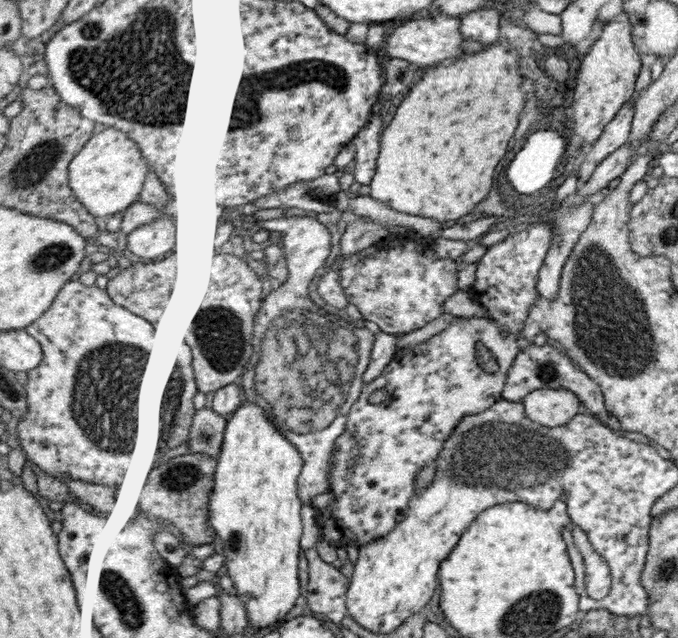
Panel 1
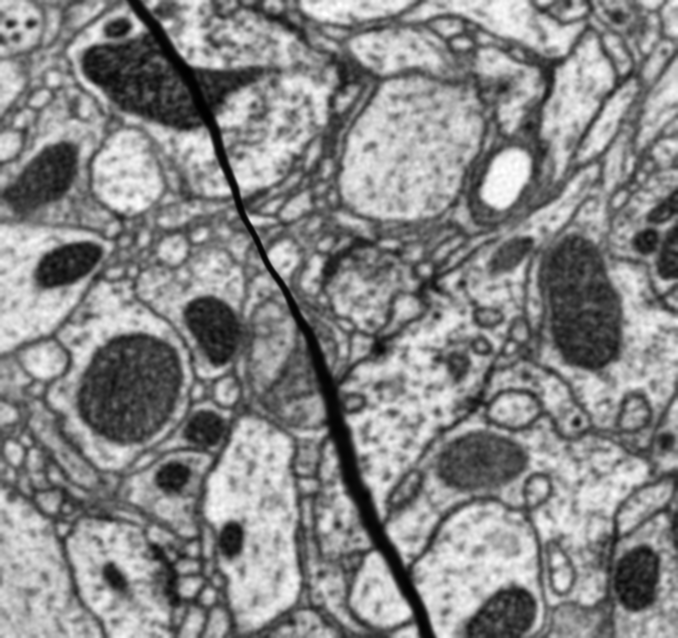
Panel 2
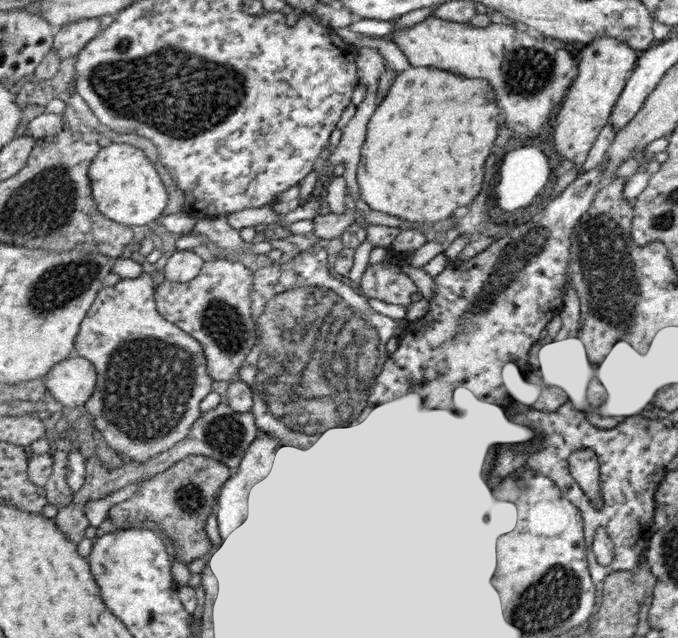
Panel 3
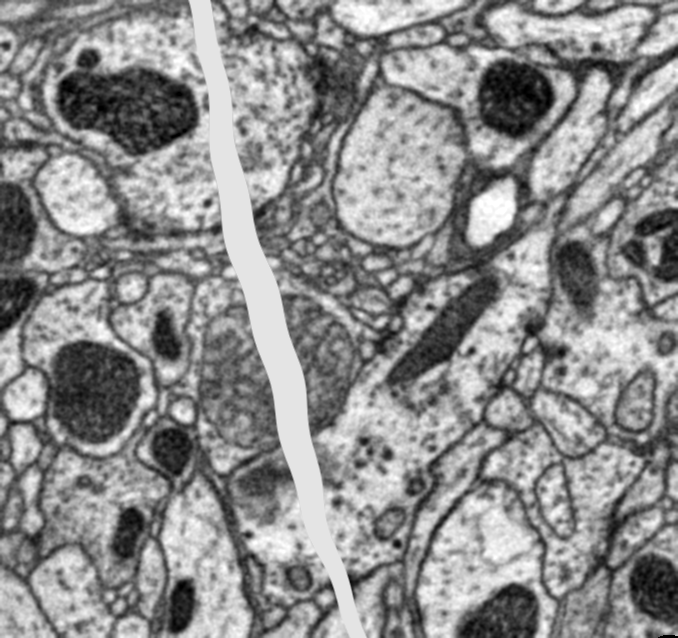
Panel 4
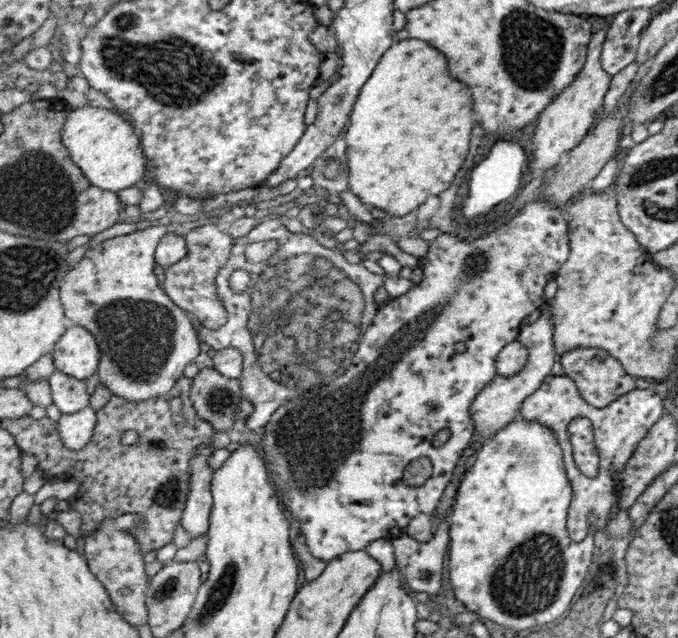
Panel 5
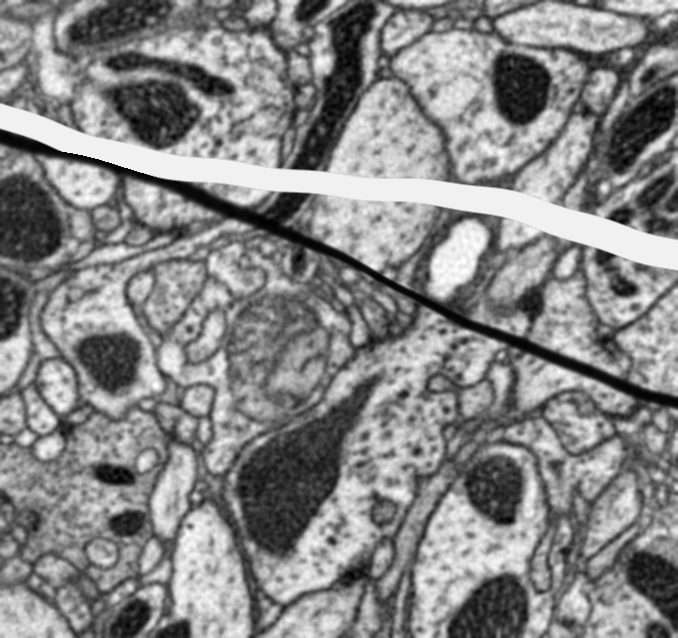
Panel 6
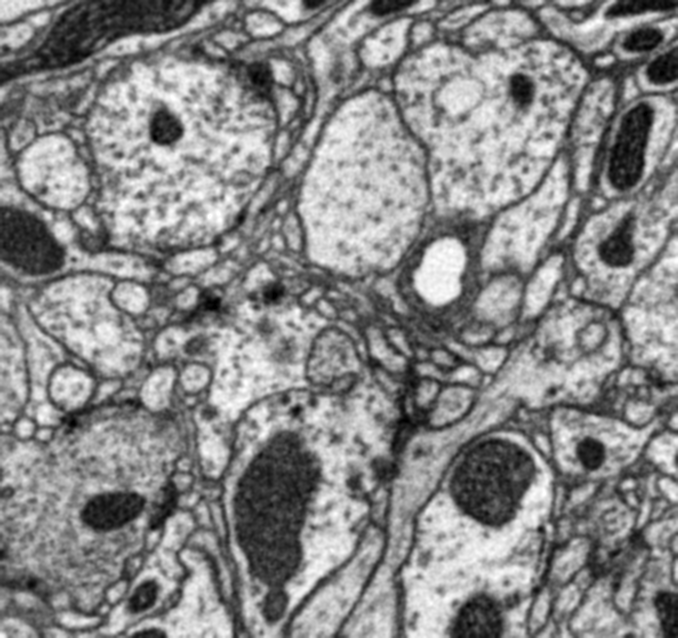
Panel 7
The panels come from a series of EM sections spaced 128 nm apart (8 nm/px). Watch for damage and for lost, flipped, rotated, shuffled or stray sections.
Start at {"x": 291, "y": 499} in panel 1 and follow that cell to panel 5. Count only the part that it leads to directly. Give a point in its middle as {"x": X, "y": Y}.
{"x": 254, "y": 580}

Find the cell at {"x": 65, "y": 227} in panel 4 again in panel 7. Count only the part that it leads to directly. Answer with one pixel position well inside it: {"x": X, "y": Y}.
{"x": 51, "y": 169}

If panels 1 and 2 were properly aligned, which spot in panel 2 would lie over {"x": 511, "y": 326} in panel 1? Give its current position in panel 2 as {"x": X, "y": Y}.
{"x": 489, "y": 329}

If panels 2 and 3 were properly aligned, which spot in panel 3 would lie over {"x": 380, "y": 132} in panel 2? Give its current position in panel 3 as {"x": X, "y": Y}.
{"x": 405, "y": 122}

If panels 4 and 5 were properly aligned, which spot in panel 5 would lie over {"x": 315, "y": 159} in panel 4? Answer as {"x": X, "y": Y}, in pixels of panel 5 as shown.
{"x": 332, "y": 113}

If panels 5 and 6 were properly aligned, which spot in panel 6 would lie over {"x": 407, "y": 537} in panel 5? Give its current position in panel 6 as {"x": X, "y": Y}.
{"x": 374, "y": 579}

